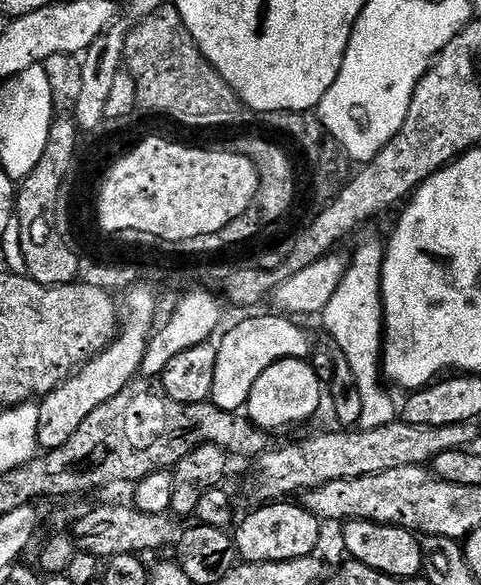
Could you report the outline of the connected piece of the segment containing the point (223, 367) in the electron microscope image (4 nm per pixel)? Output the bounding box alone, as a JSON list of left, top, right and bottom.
[210,313,311,412]

